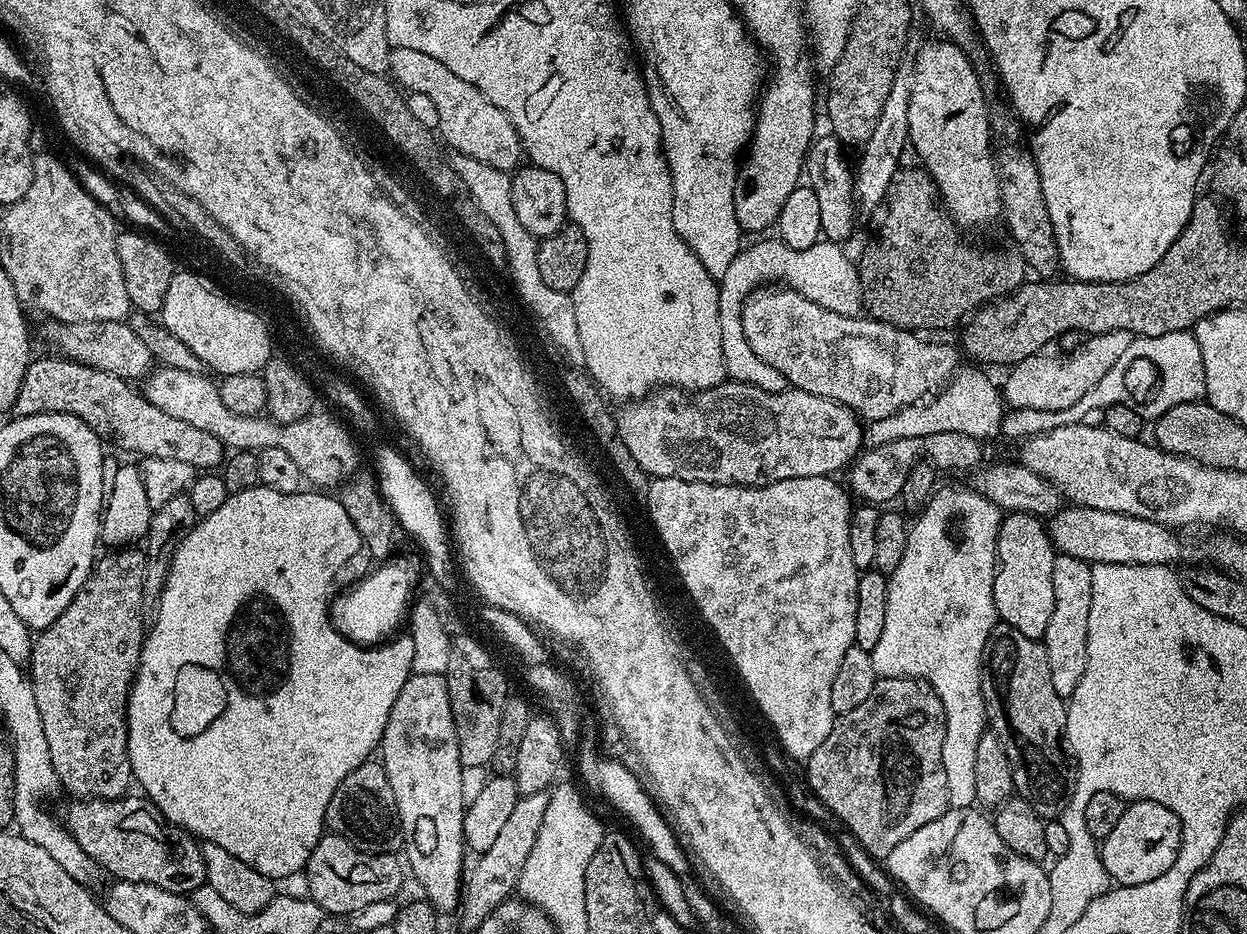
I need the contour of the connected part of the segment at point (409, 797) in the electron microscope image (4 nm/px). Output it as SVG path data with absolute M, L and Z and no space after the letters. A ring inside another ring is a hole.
M413 674L409 676L406 686L402 686L390 710L390 718L383 726L384 737L380 740L378 756L383 763L386 778L390 778L390 786L394 790L399 831L406 844L416 851L408 856L412 876L420 883L420 888L424 891L421 892L423 899L427 900L437 913L444 914L444 912L452 911L455 913L462 900L462 877L466 872L466 864L464 868L464 852L466 853L464 809L466 805L462 798L464 765L460 763L458 754L456 723L452 717L447 675Z

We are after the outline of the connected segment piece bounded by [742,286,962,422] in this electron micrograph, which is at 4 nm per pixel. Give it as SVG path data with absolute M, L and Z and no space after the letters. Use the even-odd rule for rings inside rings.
M765 286L748 295L742 310L742 330L752 353L766 366L774 366L791 387L844 404L868 422L890 418L904 407L940 392L957 373L962 360L961 353L948 344L931 344L931 339L907 328L895 328L863 315L834 314L832 308L818 306L818 302L810 302L810 298L783 286Z

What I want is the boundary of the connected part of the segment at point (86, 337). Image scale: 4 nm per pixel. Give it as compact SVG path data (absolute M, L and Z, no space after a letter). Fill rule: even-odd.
M115 320L105 324L58 324L49 323L48 340L57 348L61 357L74 363L85 364L94 370L106 371L129 382L147 377L154 361L142 338L134 334L131 323ZM140 376L140 377L139 377Z

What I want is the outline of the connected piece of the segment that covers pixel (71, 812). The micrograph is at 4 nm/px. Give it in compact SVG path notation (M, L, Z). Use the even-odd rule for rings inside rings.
M77 799L68 808L68 832L84 853L116 880L153 884L181 894L195 892L198 881L206 881L206 864L197 837L169 824L147 799L128 799Z

